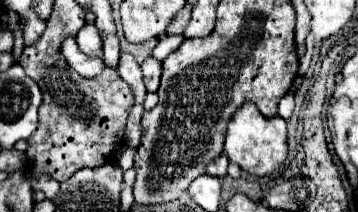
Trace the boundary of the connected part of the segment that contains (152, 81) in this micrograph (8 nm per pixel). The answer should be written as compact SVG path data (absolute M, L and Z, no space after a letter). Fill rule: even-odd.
M146 58L142 64L142 74L144 74L144 84L148 92L156 92L160 86L160 74L162 74L162 62L156 58Z

